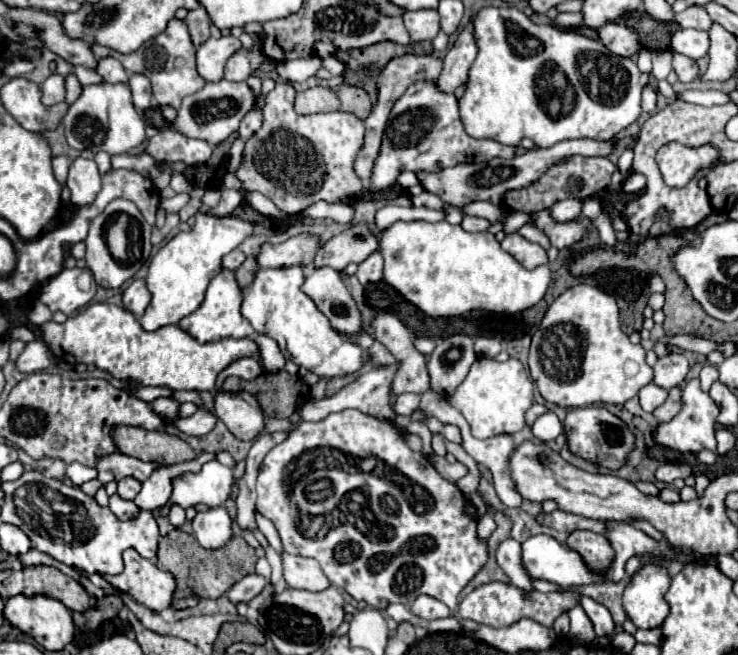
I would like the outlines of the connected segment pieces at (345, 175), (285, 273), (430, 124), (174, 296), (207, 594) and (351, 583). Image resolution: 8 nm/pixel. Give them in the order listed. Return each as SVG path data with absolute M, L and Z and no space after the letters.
M289 83L277 85L269 95L265 95L263 125L255 135L251 135L251 139L247 139L241 165L239 169L233 171L233 175L241 181L239 193L243 197L243 203L249 205L247 193L257 191L269 197L283 213L299 215L317 201L337 203L351 195L359 195L359 191L363 191L363 183L355 175L353 165L357 153L363 149L363 133L365 133L363 121L345 111L331 111L325 115L297 115L293 109L293 99L295 99L295 89Z
M277 267L259 269L253 283L243 295L241 313L257 333L265 333L279 343L287 361L293 361L319 377L339 377L357 371L363 365L363 351L349 337L331 329L325 315L301 291L305 281L305 267Z
M419 81L407 87L407 91L395 101L395 107L391 109L383 147L375 161L369 189L381 191L395 185L395 179L401 171L441 171L459 163L481 163L495 157L511 159L513 155L515 147L511 145L497 141L479 141L467 135L459 119L457 97L453 93L443 95L443 91L435 87L435 81Z
M197 213L197 223L191 231L187 233L177 233L167 245L163 245L157 255L151 259L151 265L149 265L149 273L147 273L147 289L151 293L151 303L145 311L145 315L141 317L141 325L145 331L157 331L159 327L165 327L165 325L171 325L171 323L179 323L183 317L187 317L189 313L193 313L199 303L203 301L203 295L205 295L205 289L207 289L207 283L213 279L213 275L217 275L221 271L221 257L229 251L233 251L249 233L265 233L265 235L271 235L275 233L275 229L265 229L263 225L251 225L251 223L245 223L237 217L215 217L215 215L205 215L205 213Z
M173 529L169 535L161 537L157 551L157 567L173 573L177 581L177 589L175 589L177 599L189 595L199 595L203 599L219 599L239 579L255 571L255 561L257 561L255 549L243 537L235 537L225 547L209 551L199 547L199 541L181 529Z
M355 409L339 411L339 413L329 415L327 419L319 421L319 423L299 423L299 427L295 427L283 443L275 445L265 455L265 459L259 467L259 475L257 475L257 511L263 517L271 519L271 523L275 525L275 529L281 535L281 541L283 541L283 547L285 547L287 553L315 559L321 565L327 579L331 581L331 585L347 591L355 601L365 601L369 607L375 607L375 609L381 609L381 611L391 603L411 605L415 601L415 597L421 595L421 593L439 599L441 603L451 607L451 611L455 611L455 607L459 605L461 589L471 581L471 577L487 561L487 543L477 539L475 517L465 513L463 493L457 489L457 485L443 479L437 473L437 469L433 467L433 463L429 459L425 459L421 453L411 451L403 433L393 423L375 419L375 417L359 413Z

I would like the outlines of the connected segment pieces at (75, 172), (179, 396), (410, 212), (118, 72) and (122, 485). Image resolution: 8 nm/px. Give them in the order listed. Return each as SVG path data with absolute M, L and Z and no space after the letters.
M77 157L69 167L67 187L71 191L73 205L91 205L101 191L101 175L95 161Z
M175 391L175 393L173 393L173 399L179 401L179 403L193 401L197 407L203 407L203 399L201 399L201 395L195 393L195 391Z
M387 205L375 213L375 227L379 231L387 229L395 221L443 221L443 213L427 207L395 207Z
M103 57L97 59L97 69L95 69L107 83L127 83L127 73L121 67L121 63L115 57Z
M127 477L127 479L121 479L117 483L117 495L121 499L135 499L135 495L141 491L141 483L133 477Z

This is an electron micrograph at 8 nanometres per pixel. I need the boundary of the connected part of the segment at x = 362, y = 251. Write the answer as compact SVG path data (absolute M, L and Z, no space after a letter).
M355 225L343 231L341 235L329 239L317 253L313 267L333 267L337 271L343 271L349 263L361 263L365 261L373 251L379 249L377 237L365 227Z

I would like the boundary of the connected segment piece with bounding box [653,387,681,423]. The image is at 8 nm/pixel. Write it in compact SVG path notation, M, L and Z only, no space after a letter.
M673 387L673 389L669 389L665 403L661 407L657 407L653 411L653 415L659 423L663 423L663 421L671 421L679 413L679 409L681 409L681 389Z

